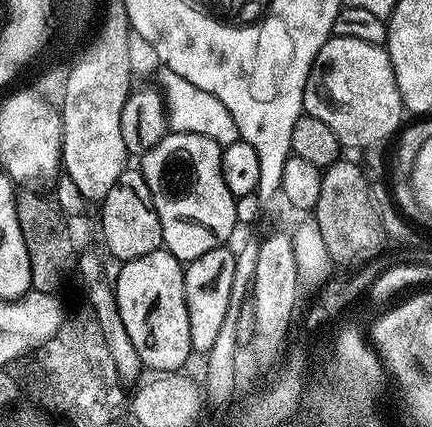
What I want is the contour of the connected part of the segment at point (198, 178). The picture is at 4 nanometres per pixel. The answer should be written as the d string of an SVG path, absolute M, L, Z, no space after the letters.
M171 131L141 153L140 171L144 182L148 182L154 209L160 218L165 251L180 261L189 262L200 258L200 254L208 254L208 250L223 247L229 236L239 227L240 223L236 218L236 198L228 190L222 173L222 149L222 145L212 138L196 133Z

